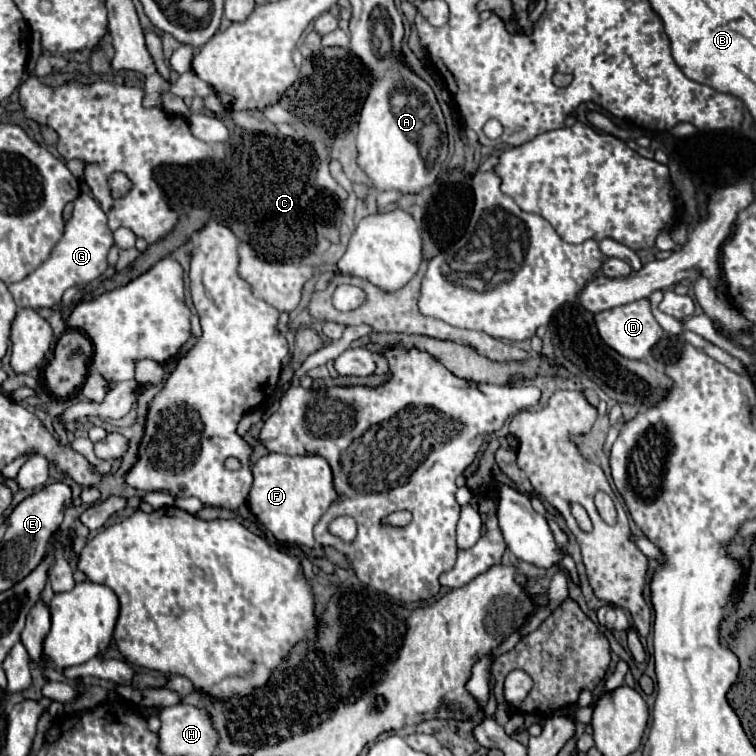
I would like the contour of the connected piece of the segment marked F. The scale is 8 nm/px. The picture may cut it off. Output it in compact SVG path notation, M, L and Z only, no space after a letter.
M267 453L251 467L251 473L253 485L247 503L262 527L280 543L314 548L315 523L337 497L331 481L329 463L319 455L289 457L279 453Z

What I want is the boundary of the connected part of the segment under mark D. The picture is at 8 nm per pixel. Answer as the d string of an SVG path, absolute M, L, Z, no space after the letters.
M639 299L639 301L633 301L629 305L601 311L595 315L595 323L597 323L601 339L611 349L615 349L619 355L623 355L627 359L645 359L651 353L651 349L659 343L659 339L663 337L663 329L655 321L655 317L651 313L651 305L647 299Z

